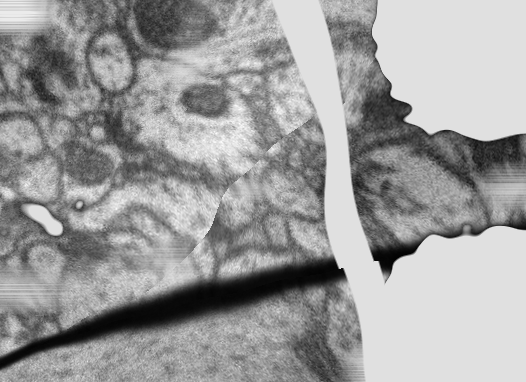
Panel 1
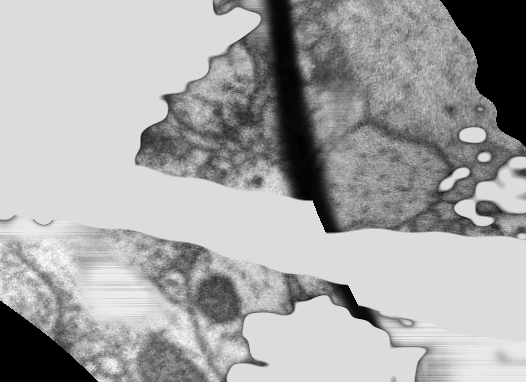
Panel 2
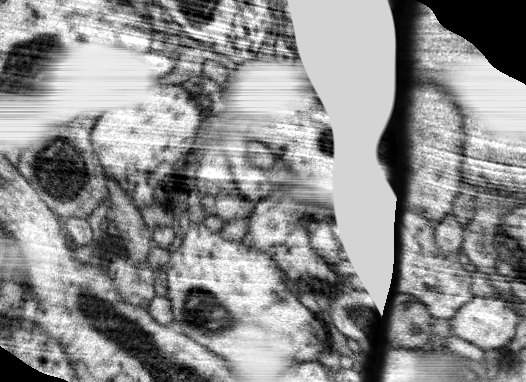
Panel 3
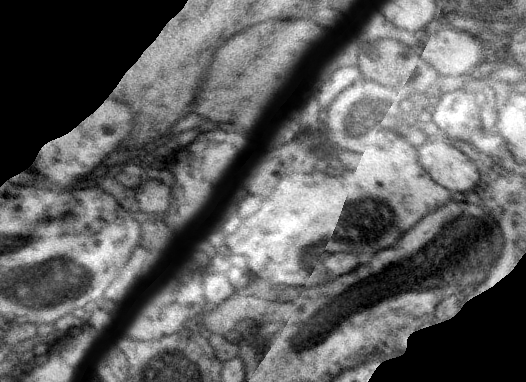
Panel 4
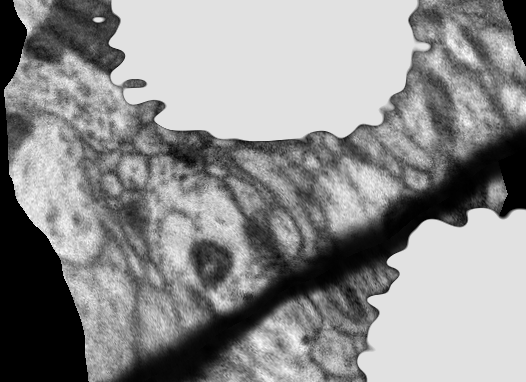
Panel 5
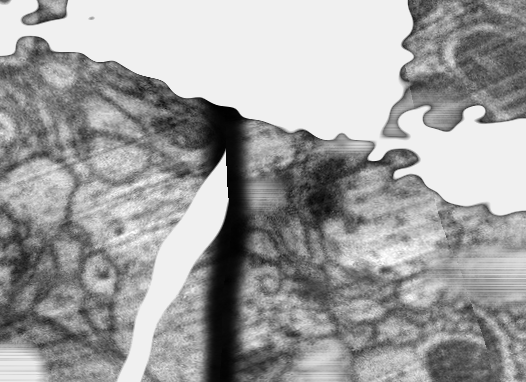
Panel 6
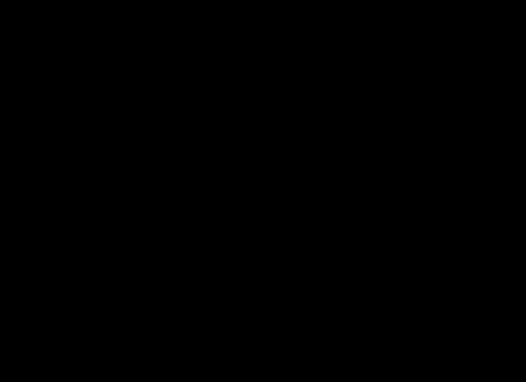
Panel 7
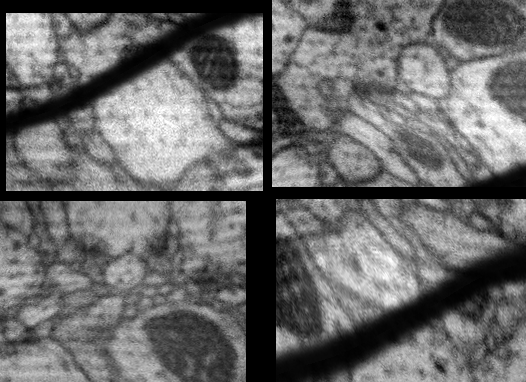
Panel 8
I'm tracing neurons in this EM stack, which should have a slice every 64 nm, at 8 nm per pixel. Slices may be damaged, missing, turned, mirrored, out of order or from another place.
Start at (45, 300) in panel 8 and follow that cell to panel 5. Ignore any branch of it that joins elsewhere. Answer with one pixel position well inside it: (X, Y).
(132, 172)

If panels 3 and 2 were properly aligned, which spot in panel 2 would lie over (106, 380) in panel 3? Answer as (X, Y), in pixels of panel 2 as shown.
(87, 324)

